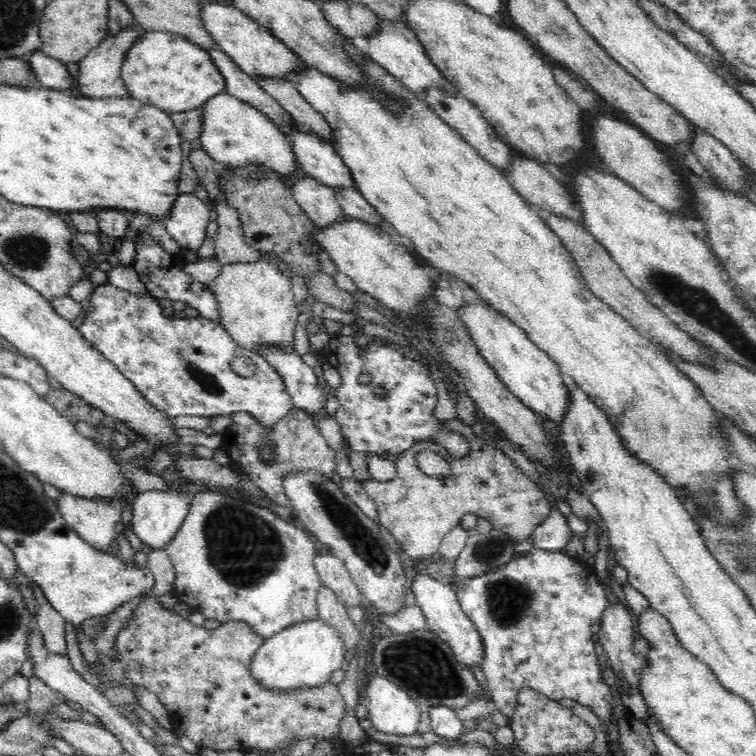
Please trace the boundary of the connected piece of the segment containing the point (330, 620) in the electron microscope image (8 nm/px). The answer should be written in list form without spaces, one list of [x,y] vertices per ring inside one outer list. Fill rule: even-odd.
[[[322,586],[318,592],[317,609],[319,618],[340,633],[340,637],[344,639],[346,650],[355,648],[356,642],[360,640],[360,633],[354,622],[348,617],[344,603],[340,602],[334,592],[326,586]]]

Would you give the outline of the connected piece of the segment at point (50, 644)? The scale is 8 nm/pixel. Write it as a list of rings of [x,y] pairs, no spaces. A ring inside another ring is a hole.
[[[34,586],[34,593],[40,610],[38,610],[38,618],[36,618],[36,630],[43,634],[43,641],[46,648],[54,654],[64,655],[66,652],[66,624],[65,618],[52,608],[48,599],[40,592],[38,586]]]

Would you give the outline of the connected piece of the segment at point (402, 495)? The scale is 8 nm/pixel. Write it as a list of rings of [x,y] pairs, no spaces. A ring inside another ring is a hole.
[[[455,417],[444,421],[443,428],[467,437],[471,448],[468,457],[452,459],[436,440],[426,439],[416,442],[415,446],[394,458],[396,478],[384,483],[372,479],[362,483],[378,508],[381,524],[394,536],[401,549],[416,559],[438,555],[442,538],[460,525],[466,514],[486,518],[492,528],[506,533],[516,544],[528,540],[534,529],[547,520],[552,511],[543,490],[507,458],[499,446],[486,444],[484,438],[477,436],[460,419]],[[424,450],[432,450],[446,459],[450,473],[438,478],[424,474],[417,462],[418,454]]]

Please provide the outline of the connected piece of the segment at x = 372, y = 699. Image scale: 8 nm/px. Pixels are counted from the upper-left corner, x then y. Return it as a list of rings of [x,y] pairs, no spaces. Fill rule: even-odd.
[[[376,673],[368,682],[368,716],[378,732],[410,736],[416,734],[420,713],[416,701],[394,682]]]

